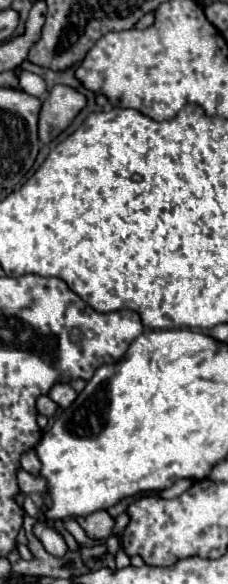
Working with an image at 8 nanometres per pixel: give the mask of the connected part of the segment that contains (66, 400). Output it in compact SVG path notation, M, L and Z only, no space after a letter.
M56 384L52 390L50 390L50 394L48 394L60 408L66 408L66 406L70 406L72 402L74 402L74 398L78 396L78 392L70 386L70 384Z

